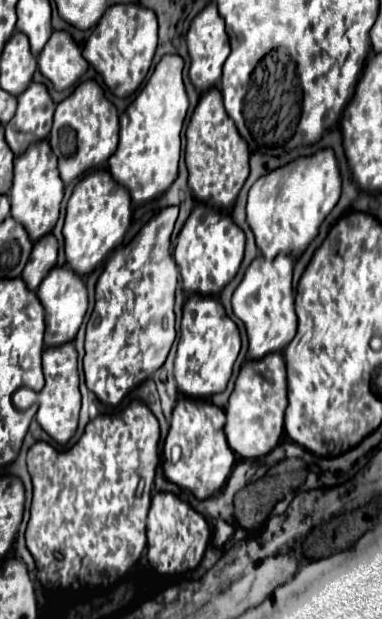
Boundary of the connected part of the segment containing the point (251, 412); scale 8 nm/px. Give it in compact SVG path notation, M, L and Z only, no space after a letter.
M268 353L262 359L246 361L238 373L238 379L236 379L234 391L228 399L228 405L224 407L224 411L226 411L224 431L226 431L226 439L228 439L228 445L232 447L232 451L242 459L256 459L256 457L266 455L266 451L274 449L284 431L282 421L284 421L286 405L288 405L288 401L286 401L286 367L284 367L282 353Z

